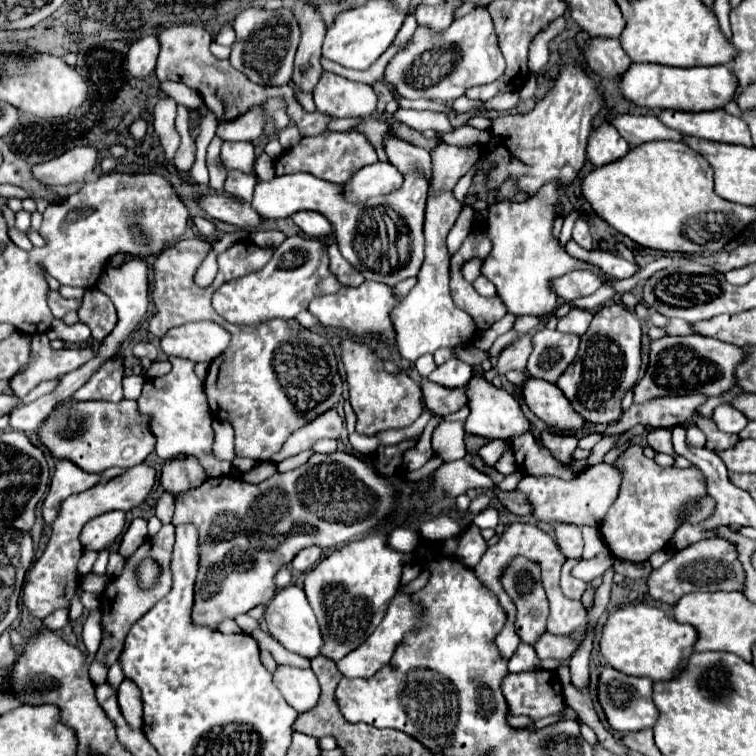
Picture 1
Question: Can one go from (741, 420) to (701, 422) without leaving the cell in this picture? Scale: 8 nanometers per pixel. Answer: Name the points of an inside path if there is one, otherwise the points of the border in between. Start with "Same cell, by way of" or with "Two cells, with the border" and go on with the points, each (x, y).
Two cells, with the border (712, 416), (714, 417), (714, 422), (718, 425), (718, 428), (722, 432), (738, 435)

